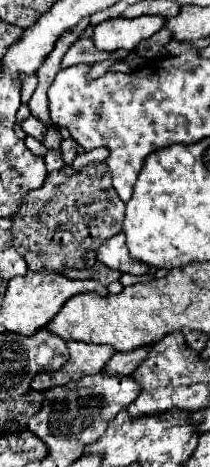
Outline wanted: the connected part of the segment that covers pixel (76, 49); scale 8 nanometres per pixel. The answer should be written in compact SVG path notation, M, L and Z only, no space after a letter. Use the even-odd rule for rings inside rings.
M79 38L63 56L61 66L73 66L73 64L95 64L103 60L121 60L127 58L131 52L99 52L95 44L91 44L91 38Z

